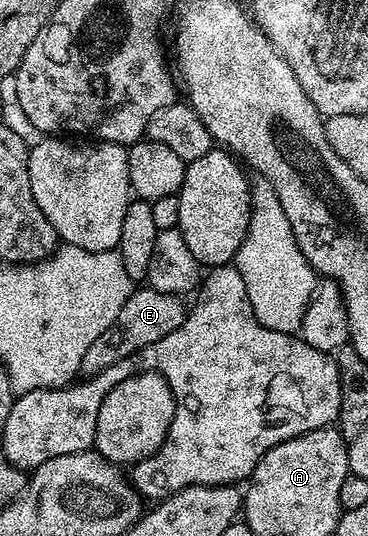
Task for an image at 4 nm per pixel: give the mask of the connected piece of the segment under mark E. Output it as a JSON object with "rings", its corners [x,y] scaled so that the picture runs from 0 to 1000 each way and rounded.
{"rings":[[[399,532],[383,535],[383,543],[380,537],[361,541],[342,569],[332,569],[321,591],[310,591],[310,606],[266,621],[245,651],[234,651],[234,662],[223,666],[217,681],[220,701],[247,703],[280,692],[293,694],[299,681],[321,681],[321,674],[342,674],[353,664],[397,651],[397,644],[418,644],[418,636],[440,636],[451,621],[467,621],[473,614],[484,614],[484,606],[495,606],[505,586],[505,565],[500,573],[503,560],[492,552],[421,543]]]}

